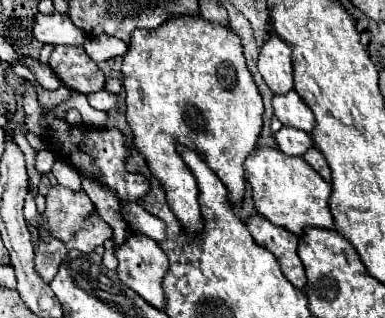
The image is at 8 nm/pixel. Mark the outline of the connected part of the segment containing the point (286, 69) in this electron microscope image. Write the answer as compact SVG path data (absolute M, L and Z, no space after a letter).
M276 34L260 48L258 72L266 80L272 92L282 94L292 88L292 50Z

